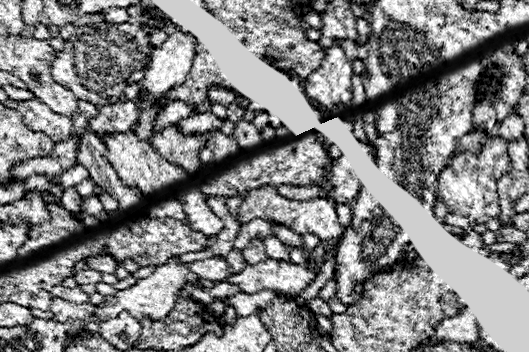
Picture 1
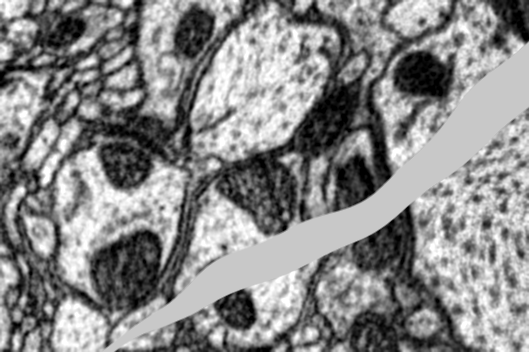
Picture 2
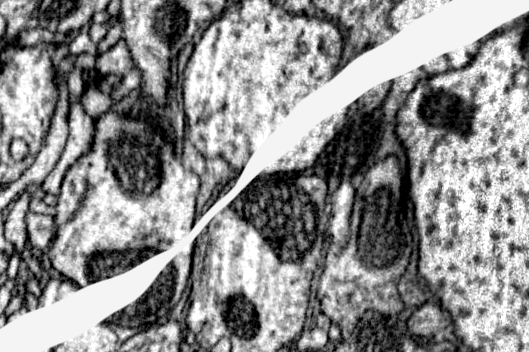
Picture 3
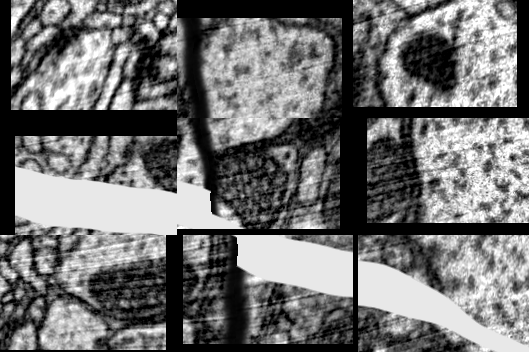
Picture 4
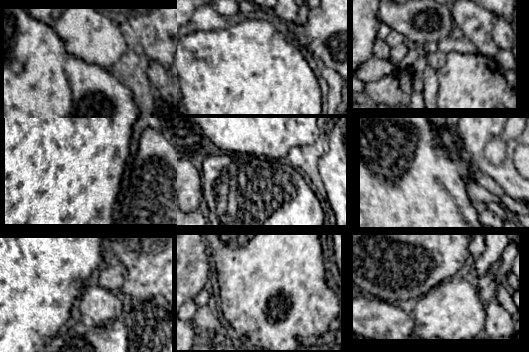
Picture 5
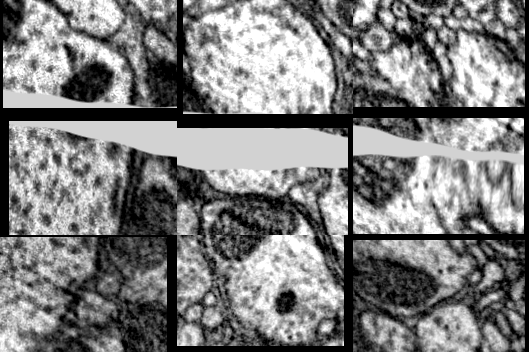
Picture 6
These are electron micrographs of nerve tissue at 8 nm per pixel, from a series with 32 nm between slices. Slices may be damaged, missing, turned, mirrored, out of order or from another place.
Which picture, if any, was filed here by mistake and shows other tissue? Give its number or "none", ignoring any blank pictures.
1

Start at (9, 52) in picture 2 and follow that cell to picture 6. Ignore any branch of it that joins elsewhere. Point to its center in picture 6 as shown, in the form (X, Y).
(507, 11)

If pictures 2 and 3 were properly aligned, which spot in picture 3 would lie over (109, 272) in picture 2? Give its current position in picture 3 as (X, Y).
(106, 271)

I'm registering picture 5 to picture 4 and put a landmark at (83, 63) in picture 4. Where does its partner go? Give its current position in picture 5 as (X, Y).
(464, 84)

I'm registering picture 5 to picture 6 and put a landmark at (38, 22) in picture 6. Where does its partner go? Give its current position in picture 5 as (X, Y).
(32, 47)

